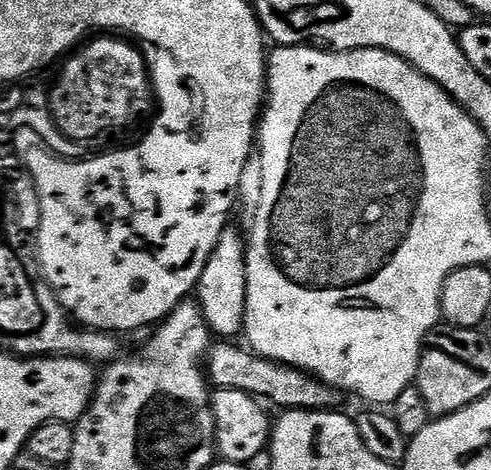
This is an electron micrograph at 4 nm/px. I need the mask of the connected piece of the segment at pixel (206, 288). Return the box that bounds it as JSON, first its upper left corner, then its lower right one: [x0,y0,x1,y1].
[195,226,247,338]

